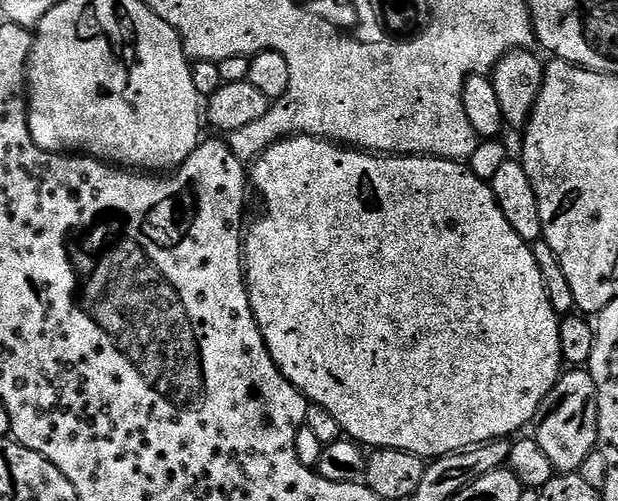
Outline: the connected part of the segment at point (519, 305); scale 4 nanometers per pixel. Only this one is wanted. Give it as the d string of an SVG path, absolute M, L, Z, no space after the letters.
M315 135L278 139L260 154L257 164L251 167L251 183L265 198L265 216L243 235L245 283L249 287L253 316L275 365L310 404L327 409L354 443L369 449L406 451L426 461L479 443L490 443L492 439L509 439L542 414L545 398L563 374L559 349L561 319L551 305L532 246L511 229L511 221L503 217L503 209L499 209L492 186L486 180L475 177L464 162L456 159L370 153Z

